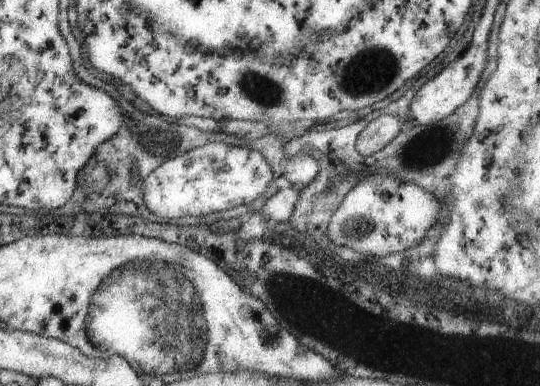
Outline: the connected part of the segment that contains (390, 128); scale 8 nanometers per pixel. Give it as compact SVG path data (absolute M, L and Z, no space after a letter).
M384 114L376 116L358 133L355 148L360 155L372 155L380 151L401 130L402 120L399 117Z

